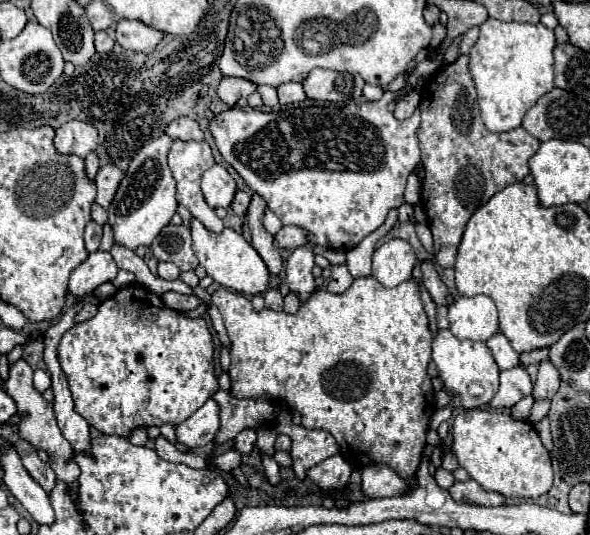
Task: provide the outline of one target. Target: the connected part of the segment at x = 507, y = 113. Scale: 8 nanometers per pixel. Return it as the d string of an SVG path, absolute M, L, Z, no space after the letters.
M489 17L481 25L481 35L469 53L469 69L479 93L477 101L481 119L489 131L503 133L519 127L529 107L533 107L541 95L555 87L553 47L555 35L543 23L505 23Z

